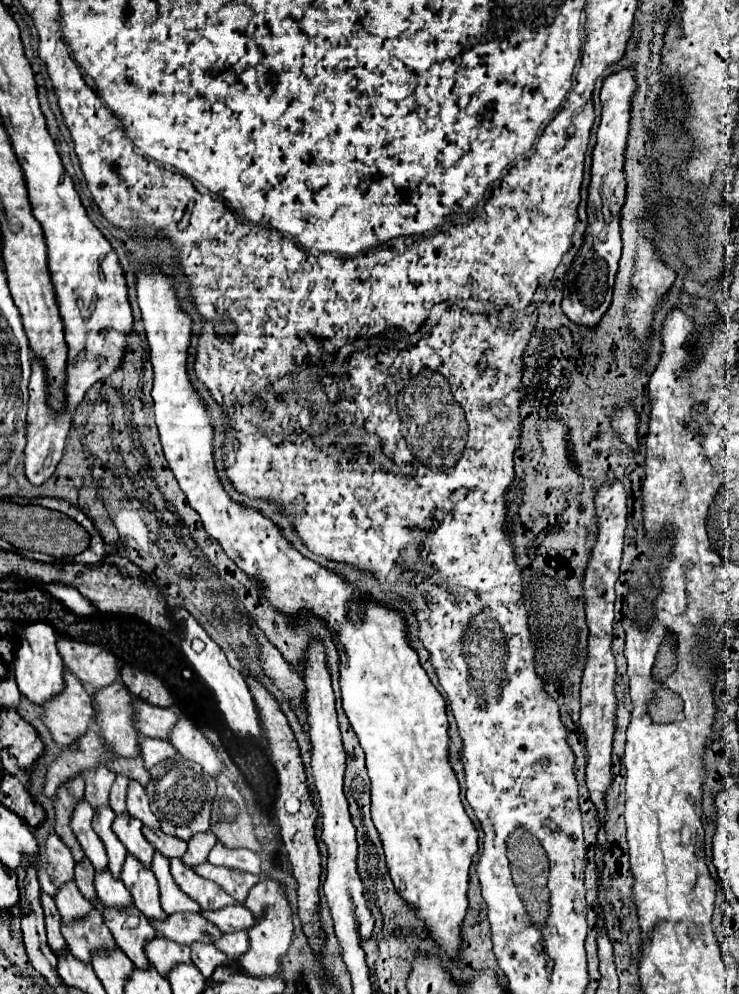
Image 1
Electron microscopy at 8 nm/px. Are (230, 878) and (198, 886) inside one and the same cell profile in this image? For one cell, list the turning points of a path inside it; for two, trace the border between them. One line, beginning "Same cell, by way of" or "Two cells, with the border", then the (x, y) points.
Two cells, with the border (194, 868), (198, 875), (214, 881), (221, 888), (224, 888), (226, 893), (229, 893), (236, 899), (237, 904)

